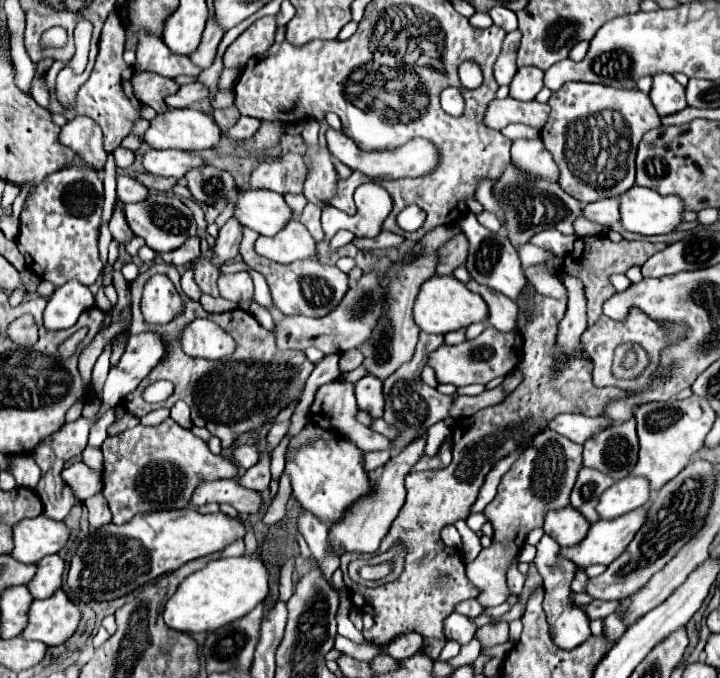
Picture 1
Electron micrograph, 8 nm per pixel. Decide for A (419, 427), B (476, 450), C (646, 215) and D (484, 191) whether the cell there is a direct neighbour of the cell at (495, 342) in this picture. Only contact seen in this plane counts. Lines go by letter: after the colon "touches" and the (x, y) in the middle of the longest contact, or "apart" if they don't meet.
A: touches (432, 352)
B: touches (521, 358)
C: apart
D: apart

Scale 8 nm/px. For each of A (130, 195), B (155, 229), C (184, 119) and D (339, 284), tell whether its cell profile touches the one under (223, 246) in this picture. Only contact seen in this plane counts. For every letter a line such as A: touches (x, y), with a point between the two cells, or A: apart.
A: apart
B: apart
C: apart
D: touches (240, 242)

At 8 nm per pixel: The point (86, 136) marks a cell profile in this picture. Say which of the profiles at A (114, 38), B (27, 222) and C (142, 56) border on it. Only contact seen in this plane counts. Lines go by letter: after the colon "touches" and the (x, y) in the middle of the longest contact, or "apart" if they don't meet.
A: touches (99, 128)
B: touches (93, 168)
C: apart

